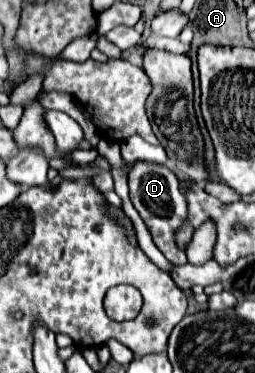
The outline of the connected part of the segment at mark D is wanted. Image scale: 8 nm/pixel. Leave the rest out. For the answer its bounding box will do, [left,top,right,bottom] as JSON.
[129,162,187,264]

